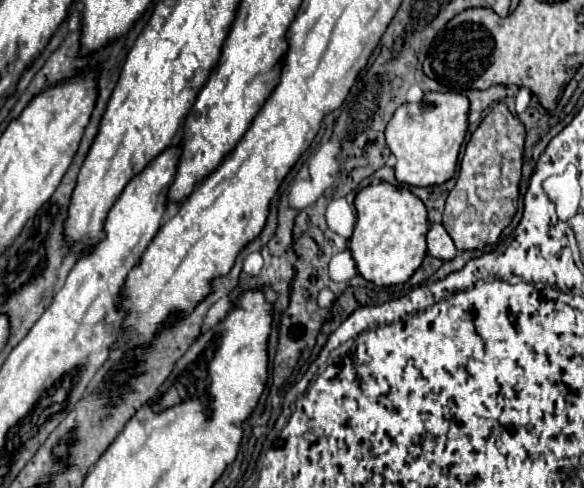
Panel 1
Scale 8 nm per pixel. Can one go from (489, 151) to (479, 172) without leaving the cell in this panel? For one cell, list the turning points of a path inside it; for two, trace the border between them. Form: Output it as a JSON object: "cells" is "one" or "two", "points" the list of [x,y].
{"cells":"one","points":[[476,160]]}

